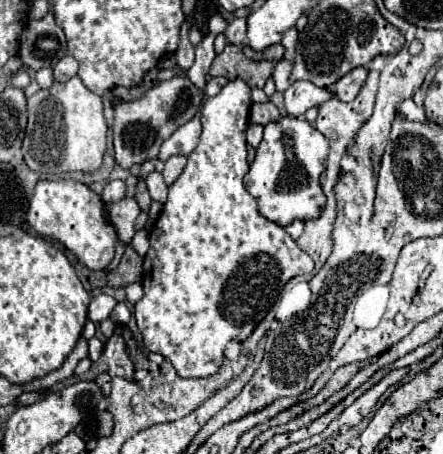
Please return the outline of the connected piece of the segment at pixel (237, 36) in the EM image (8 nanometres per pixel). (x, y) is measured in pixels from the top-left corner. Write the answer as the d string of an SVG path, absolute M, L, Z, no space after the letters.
M235 18L235 20L225 28L227 42L243 44L243 42L245 42L245 34L247 34L247 18Z

